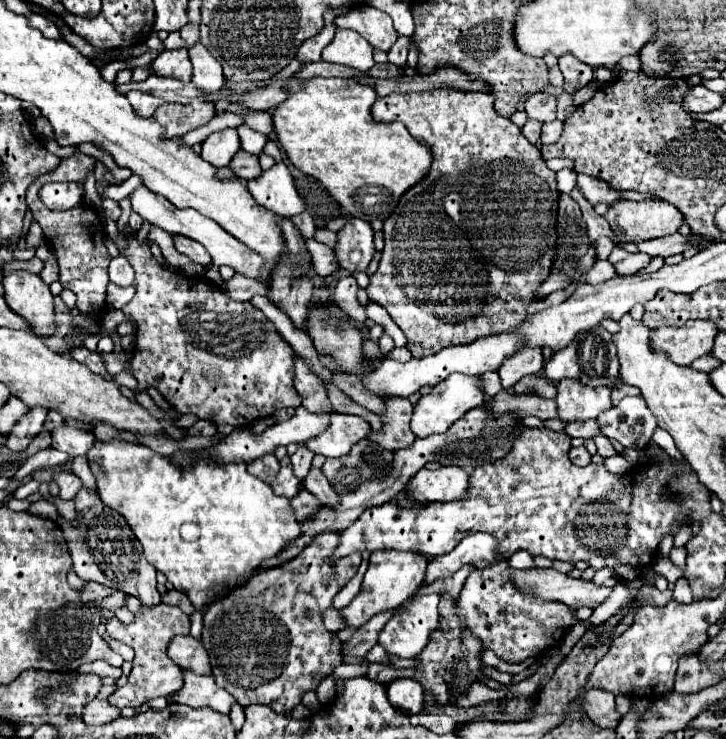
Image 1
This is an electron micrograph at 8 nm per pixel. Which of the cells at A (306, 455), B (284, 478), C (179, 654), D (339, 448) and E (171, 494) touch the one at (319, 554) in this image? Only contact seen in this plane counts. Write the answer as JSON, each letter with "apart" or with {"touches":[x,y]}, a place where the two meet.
{"A":"apart","B":"apart","C":{"touches":[207,654]},"D":"apart","E":{"touches":[217,598]}}

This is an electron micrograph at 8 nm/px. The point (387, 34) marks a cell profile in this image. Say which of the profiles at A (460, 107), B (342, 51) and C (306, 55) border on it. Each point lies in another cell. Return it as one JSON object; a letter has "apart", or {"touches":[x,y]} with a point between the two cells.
{"A":"apart","B":{"touches":[358,33]},"C":{"touches":[336,17]}}

